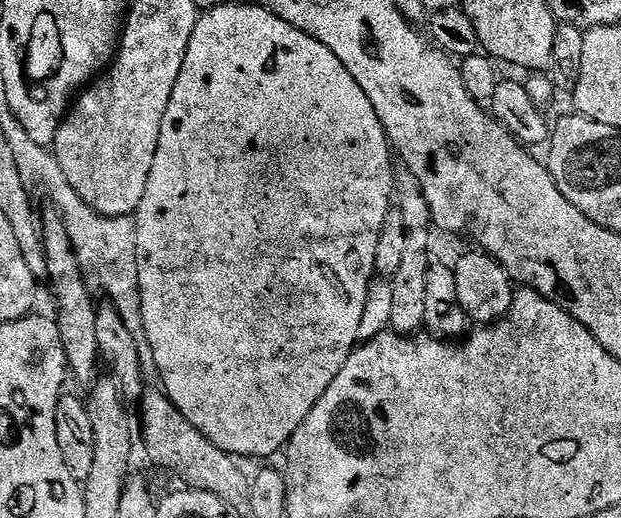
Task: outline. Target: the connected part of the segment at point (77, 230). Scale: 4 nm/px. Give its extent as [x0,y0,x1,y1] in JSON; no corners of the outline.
[19,134,141,294]

